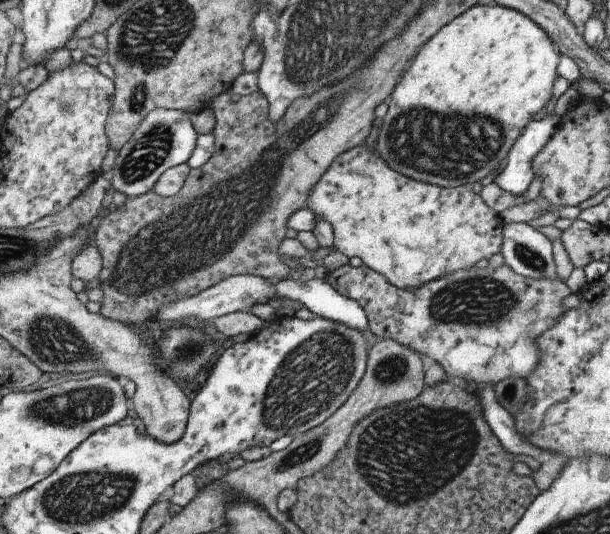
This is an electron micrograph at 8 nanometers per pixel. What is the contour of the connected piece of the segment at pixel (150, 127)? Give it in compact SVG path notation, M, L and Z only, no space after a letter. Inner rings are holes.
M155 108L147 113L117 151L108 176L110 187L126 198L137 199L151 191L166 169L186 163L198 136L191 127L188 115L183 110L173 108Z

